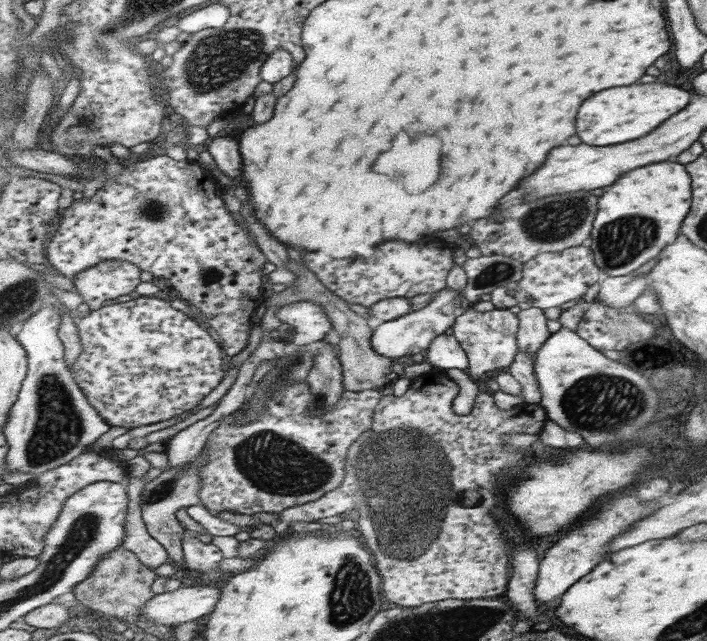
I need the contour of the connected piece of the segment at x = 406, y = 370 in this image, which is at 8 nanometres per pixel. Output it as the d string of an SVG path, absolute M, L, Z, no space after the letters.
M290 259L287 267L297 274L297 282L295 284L305 294L305 298L313 300L315 303L321 303L325 307L325 313L329 315L329 319L333 322L333 329L340 336L338 357L340 358L341 365L343 365L343 386L346 390L353 392L369 389L382 390L391 383L391 380L387 378L387 374L391 371L399 370L401 376L409 380L416 377L419 378L432 370L429 362L422 361L399 368L392 358L375 352L371 340L374 331L371 331L367 317L353 312L351 306L349 306L349 303L344 298L337 296L332 290L321 284L321 280L313 272L308 271L301 262L295 262L295 260Z

